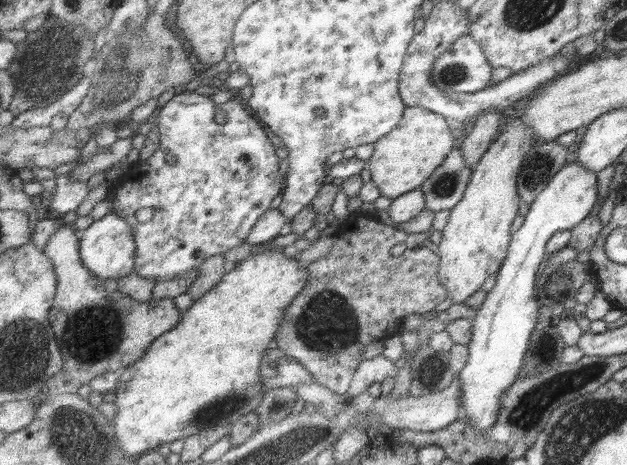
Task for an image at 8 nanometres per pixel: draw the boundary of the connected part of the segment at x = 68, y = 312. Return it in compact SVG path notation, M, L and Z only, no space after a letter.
M60 219L57 230L43 249L54 262L57 276L59 276L59 290L51 309L51 322L55 325L64 358L63 370L49 379L42 389L42 393L46 396L59 396L67 392L76 394L81 386L89 386L96 376L109 371L123 371L131 367L147 353L147 349L153 345L155 340L177 327L181 322L181 312L175 306L175 300L153 298L150 301L139 301L119 290L109 292L105 288L104 280L97 277L89 267L83 264L81 234L73 225L66 224Z

